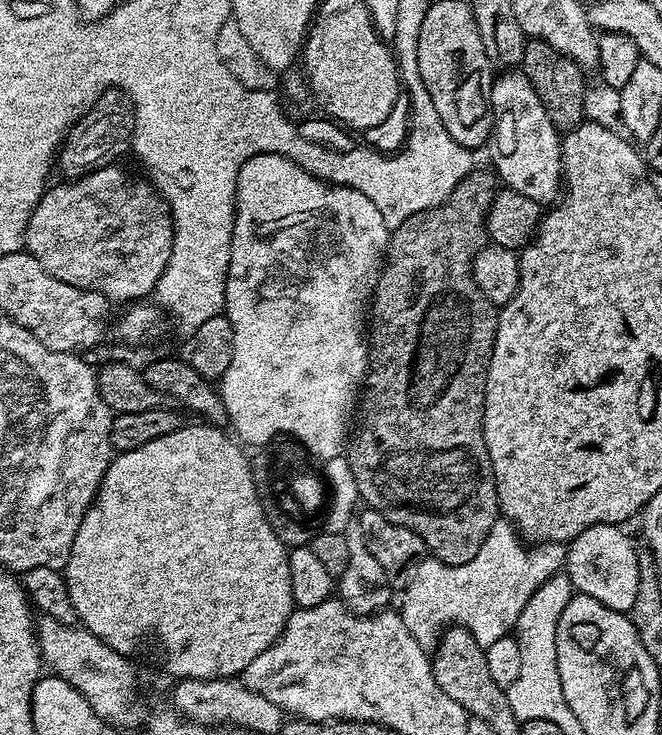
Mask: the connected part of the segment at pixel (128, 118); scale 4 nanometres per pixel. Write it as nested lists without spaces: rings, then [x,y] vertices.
[[[109,88],[98,98],[94,107],[81,120],[72,125],[58,150],[58,168],[68,178],[77,178],[104,165],[115,165],[124,151],[129,151],[136,111],[132,109],[132,99],[127,92],[118,88]]]

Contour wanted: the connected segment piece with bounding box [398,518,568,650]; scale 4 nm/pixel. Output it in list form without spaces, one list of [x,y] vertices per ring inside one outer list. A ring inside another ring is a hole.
[[[501,518],[494,522],[490,534],[486,534],[486,542],[482,542],[482,550],[474,554],[474,558],[465,564],[444,564],[435,558],[421,560],[413,572],[408,587],[403,589],[404,601],[398,605],[398,611],[406,622],[406,630],[414,634],[414,642],[425,650],[435,649],[445,628],[455,626],[464,628],[483,648],[489,648],[498,638],[509,635],[515,629],[518,618],[522,614],[530,596],[551,576],[561,575],[568,559],[567,547],[563,544],[537,544],[527,552],[525,541],[518,538],[518,533],[507,520]]]

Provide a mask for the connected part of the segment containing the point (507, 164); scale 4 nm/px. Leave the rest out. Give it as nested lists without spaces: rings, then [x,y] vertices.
[[[504,70],[492,82],[492,134],[488,137],[486,153],[492,159],[499,183],[505,189],[512,189],[518,194],[532,198],[541,206],[552,206],[557,203],[562,192],[562,173],[564,163],[560,157],[561,133],[552,124],[546,114],[546,106],[542,106],[542,98],[530,86],[530,78],[526,78],[523,70]]]

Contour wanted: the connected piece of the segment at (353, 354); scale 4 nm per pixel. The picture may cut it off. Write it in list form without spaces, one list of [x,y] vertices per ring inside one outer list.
[[[277,152],[258,154],[240,167],[236,183],[236,217],[232,231],[232,253],[224,291],[224,312],[234,330],[234,358],[230,358],[230,370],[226,370],[224,377],[218,381],[218,391],[226,406],[231,431],[245,445],[264,446],[280,437],[291,438],[307,448],[309,453],[320,462],[339,456],[345,451],[350,421],[361,399],[362,385],[368,375],[369,341],[366,339],[366,309],[373,299],[380,272],[384,269],[389,239],[390,230],[378,206],[374,206],[374,202],[370,202],[370,198],[366,198],[366,194],[358,190],[341,188],[339,184],[329,184],[326,180],[318,180],[306,170],[302,170],[302,166],[298,166],[290,158]]]

